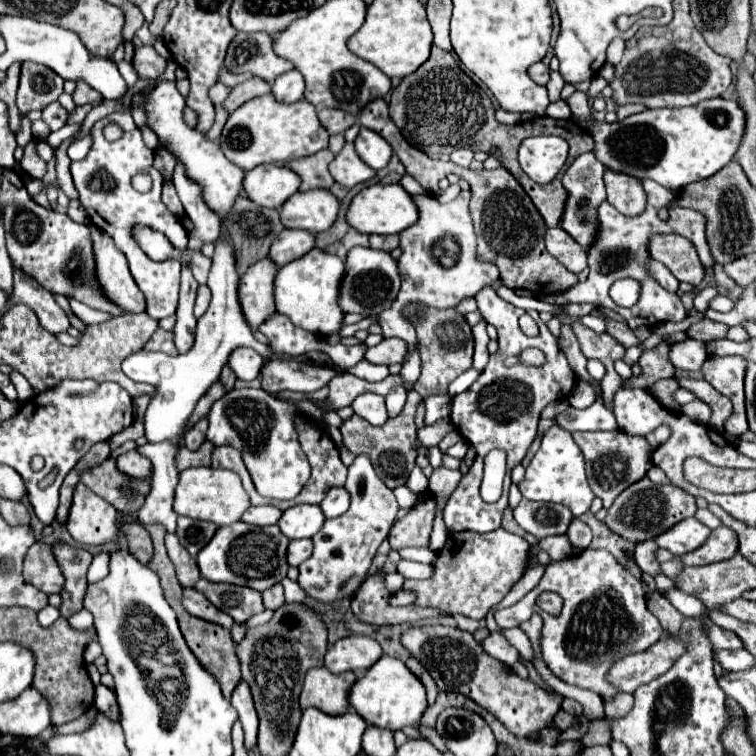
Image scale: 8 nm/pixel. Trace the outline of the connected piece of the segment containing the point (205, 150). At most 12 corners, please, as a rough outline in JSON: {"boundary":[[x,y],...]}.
{"boundary":[[161,81],[145,103],[147,125],[203,185],[219,217],[245,173],[217,143],[185,125],[185,99]]}

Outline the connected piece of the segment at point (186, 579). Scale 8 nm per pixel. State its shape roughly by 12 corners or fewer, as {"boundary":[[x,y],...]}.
{"boundary":[[171,533],[165,537],[181,587],[201,579],[195,559]]}

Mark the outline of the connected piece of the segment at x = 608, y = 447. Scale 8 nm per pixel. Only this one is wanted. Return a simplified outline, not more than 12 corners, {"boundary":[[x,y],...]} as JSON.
{"boundary":[[575,431],[591,491],[609,507],[653,467],[645,437]]}

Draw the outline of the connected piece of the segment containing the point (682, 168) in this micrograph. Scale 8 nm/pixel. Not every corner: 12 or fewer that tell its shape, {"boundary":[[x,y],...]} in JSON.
{"boundary":[[733,99],[579,125],[605,169],[667,189],[733,159]]}

